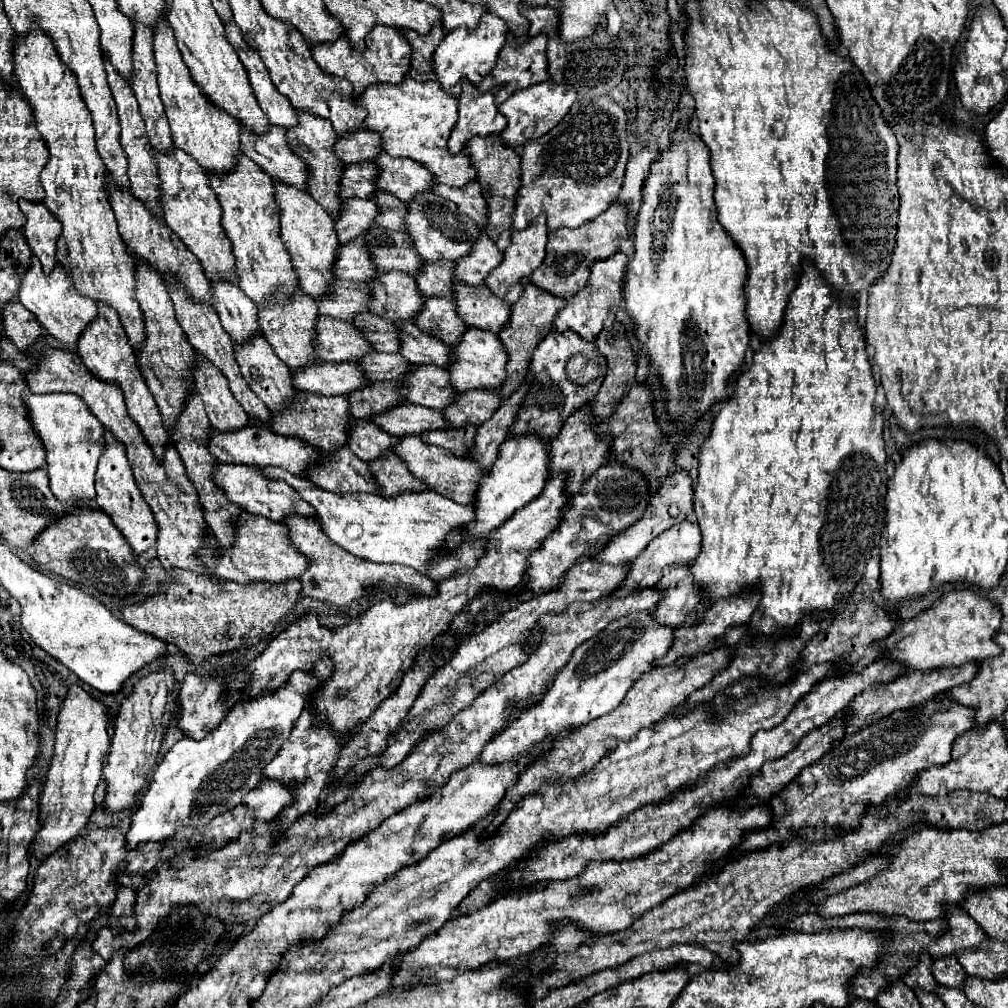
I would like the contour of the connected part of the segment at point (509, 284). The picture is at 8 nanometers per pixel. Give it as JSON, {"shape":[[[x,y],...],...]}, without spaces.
{"shape":[[[546,213],[542,217],[536,217],[528,229],[522,231],[514,231],[512,233],[512,243],[510,247],[504,251],[504,261],[502,265],[498,265],[486,279],[486,287],[498,295],[500,299],[504,299],[506,303],[514,303],[518,301],[518,295],[522,295],[522,279],[532,275],[532,271],[544,261],[546,255],[546,241],[548,241],[548,229],[546,229]]]}

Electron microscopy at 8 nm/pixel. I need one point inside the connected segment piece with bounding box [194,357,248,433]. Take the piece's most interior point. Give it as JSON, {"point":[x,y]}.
{"point":[224,413]}

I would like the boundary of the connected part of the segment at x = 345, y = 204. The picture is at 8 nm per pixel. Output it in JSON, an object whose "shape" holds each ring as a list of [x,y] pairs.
{"shape":[[[346,199],[342,201],[340,217],[336,221],[336,233],[342,243],[356,239],[358,235],[364,235],[366,229],[374,225],[374,219],[378,215],[378,207],[374,201],[364,199]]]}

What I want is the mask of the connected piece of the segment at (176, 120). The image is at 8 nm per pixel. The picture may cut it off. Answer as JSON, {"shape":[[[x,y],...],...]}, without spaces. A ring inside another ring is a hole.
{"shape":[[[162,21],[156,27],[154,55],[156,55],[156,65],[158,65],[160,97],[164,101],[166,115],[172,127],[174,145],[178,145],[178,149],[182,149],[184,153],[190,153],[190,157],[194,157],[194,161],[198,161],[198,165],[202,165],[206,173],[210,175],[230,173],[230,169],[236,165],[236,157],[242,153],[240,151],[240,127],[230,115],[216,109],[202,95],[202,91],[190,77],[190,71],[180,57],[174,33],[166,21]]]}

